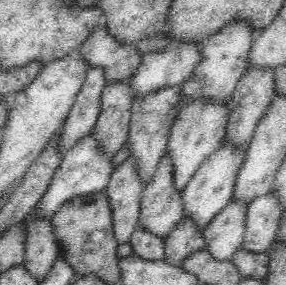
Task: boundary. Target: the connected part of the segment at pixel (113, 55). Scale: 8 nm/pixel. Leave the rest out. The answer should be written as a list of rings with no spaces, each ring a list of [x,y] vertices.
[[[107,25],[98,26],[78,49],[81,57],[94,67],[102,67],[106,84],[137,73],[142,53],[135,45],[122,45],[109,33]]]

